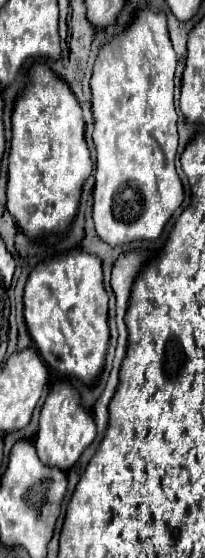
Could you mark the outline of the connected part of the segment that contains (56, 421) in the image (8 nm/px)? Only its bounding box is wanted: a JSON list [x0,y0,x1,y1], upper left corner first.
[38,382,96,470]

